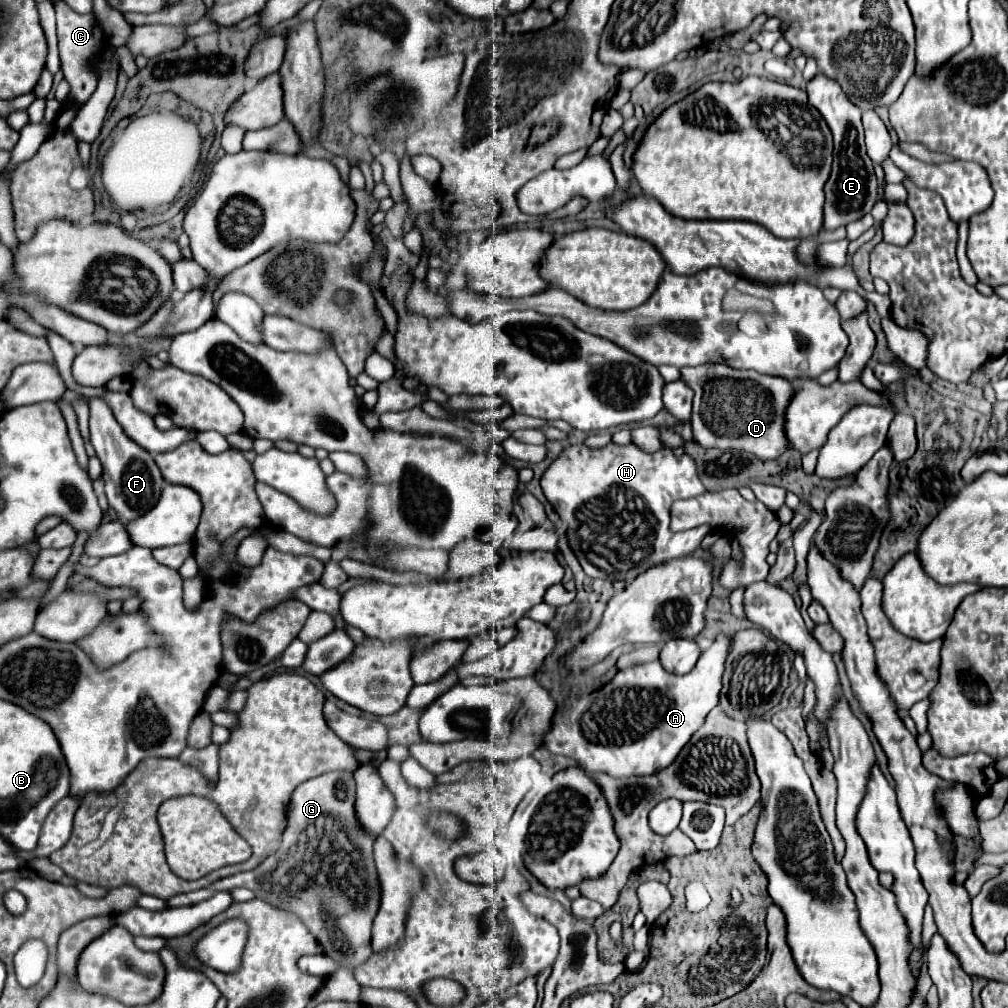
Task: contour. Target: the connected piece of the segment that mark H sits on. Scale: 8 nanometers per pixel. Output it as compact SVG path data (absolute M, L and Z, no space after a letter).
M575 443L565 447L559 457L547 467L541 477L541 487L547 501L557 509L561 519L567 521L569 545L589 577L599 577L607 581L631 581L635 579L635 575L641 575L643 571L659 563L691 555L709 533L709 527L701 525L693 531L675 533L673 539L673 531L669 529L671 503L677 499L697 497L705 493L705 489L695 473L695 461L685 453L681 457L675 457L671 449L647 453L635 443L609 443L595 449L587 447L585 443Z

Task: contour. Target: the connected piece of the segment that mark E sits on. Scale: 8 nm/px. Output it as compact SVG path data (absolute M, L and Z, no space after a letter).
M815 75L807 83L809 103L823 115L833 133L833 167L825 183L825 209L823 209L823 229L835 231L841 225L849 225L863 215L867 215L877 201L877 179L873 173L873 163L865 153L861 109L855 107L841 87L827 79L825 75Z

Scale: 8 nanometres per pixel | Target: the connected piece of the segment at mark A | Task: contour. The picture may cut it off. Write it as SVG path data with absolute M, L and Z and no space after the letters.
M719 635L715 643L701 653L695 669L681 677L667 673L659 661L625 667L617 671L617 675L601 691L597 691L597 695L605 695L607 699L595 699L595 695L585 695L567 703L567 707L563 707L555 717L551 729L543 737L543 743L551 753L573 757L577 765L587 773L607 773L611 777L653 775L655 771L669 767L677 759L679 751L687 745L691 735L703 725L705 715L717 705L727 651L729 651L729 637Z

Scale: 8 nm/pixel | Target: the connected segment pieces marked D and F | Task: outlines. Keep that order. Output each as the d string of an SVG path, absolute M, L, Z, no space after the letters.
M705 363L703 367L683 367L679 371L681 379L695 393L691 429L693 441L697 441L703 449L747 451L757 459L769 461L781 457L791 447L787 443L783 423L787 403L795 389L787 379L713 363Z
M89 399L89 407L91 407L91 417L89 417L91 445L95 447L97 457L103 465L105 493L109 505L117 511L119 521L127 523L131 519L145 515L151 507L155 507L165 483L159 467L155 467L151 453L143 451L143 447L137 447L137 443L125 435L123 427L117 423L111 409L101 399Z

